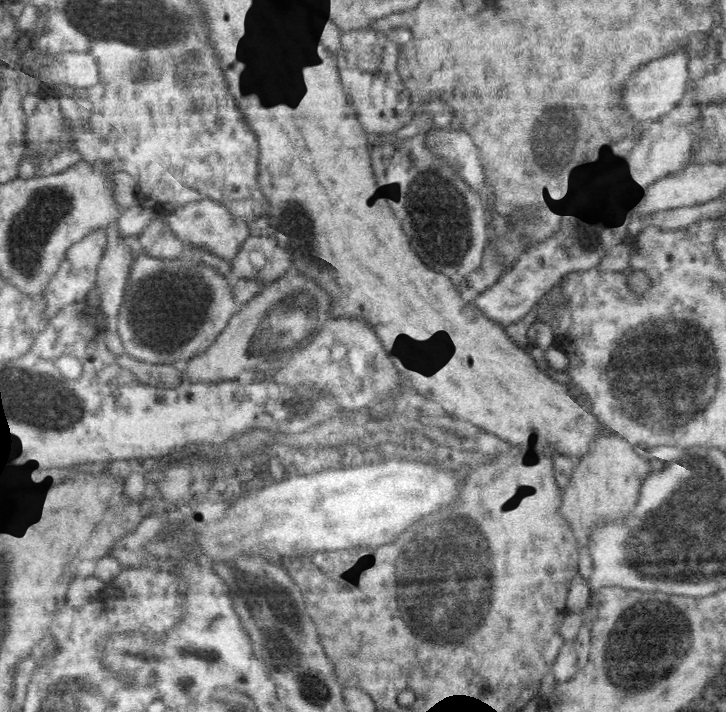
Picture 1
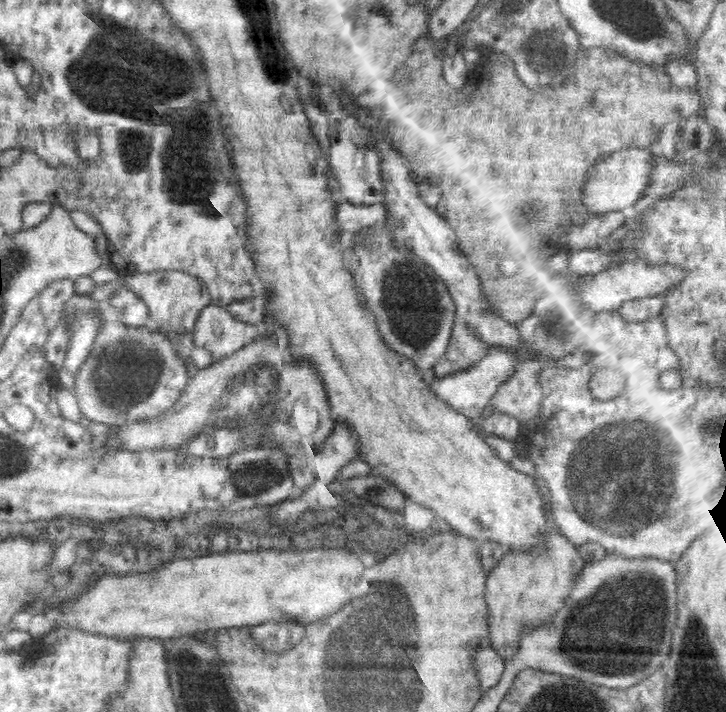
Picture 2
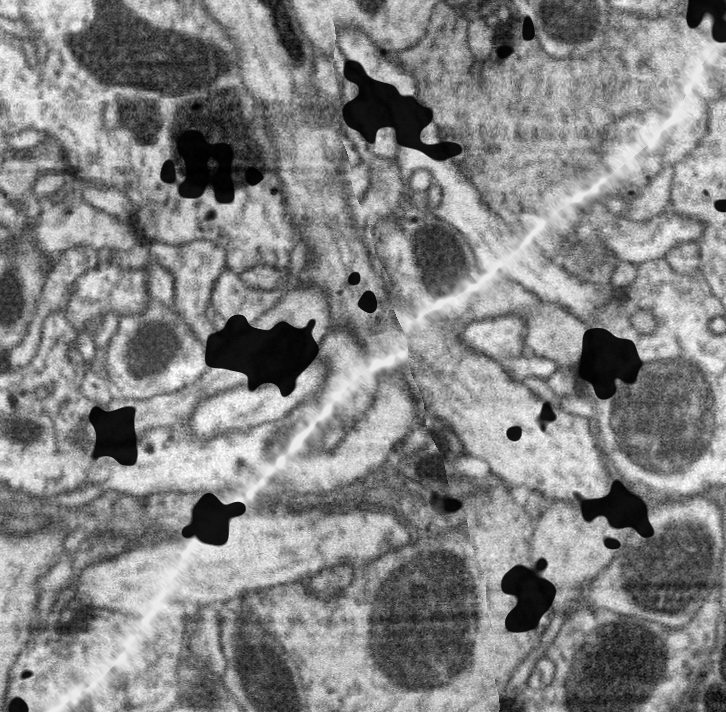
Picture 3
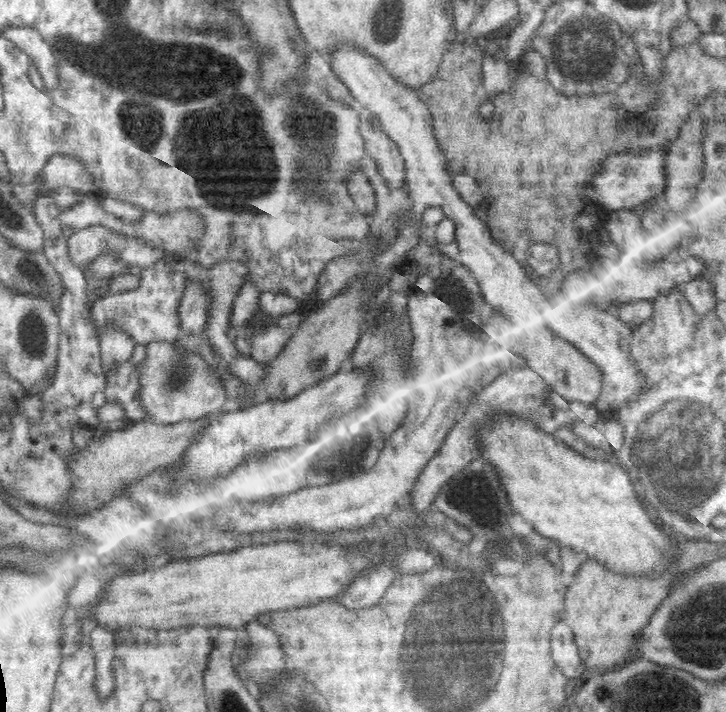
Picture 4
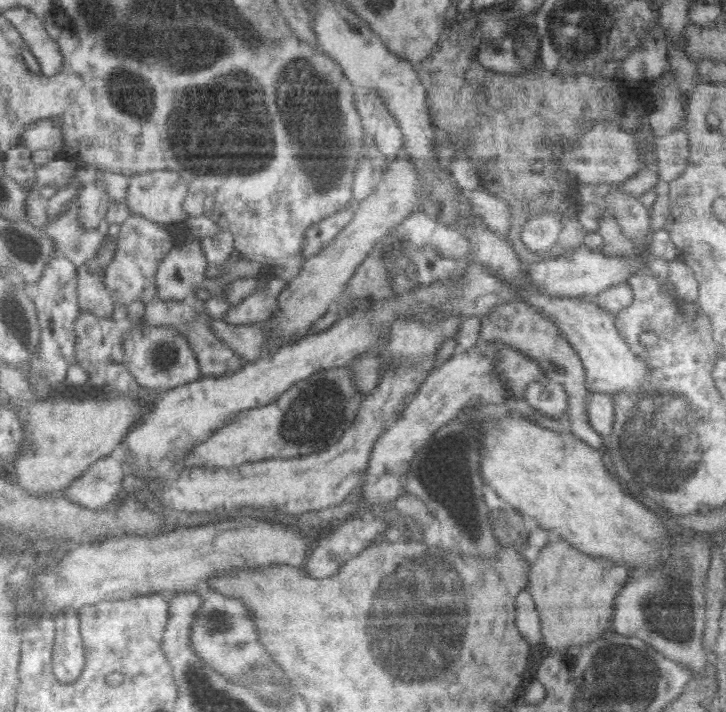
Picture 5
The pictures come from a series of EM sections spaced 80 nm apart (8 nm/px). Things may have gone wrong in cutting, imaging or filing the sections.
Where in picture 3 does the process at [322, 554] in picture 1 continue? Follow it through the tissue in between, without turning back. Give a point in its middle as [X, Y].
[329, 583]

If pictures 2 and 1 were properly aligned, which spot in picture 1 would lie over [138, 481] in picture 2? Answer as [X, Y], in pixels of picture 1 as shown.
[191, 419]

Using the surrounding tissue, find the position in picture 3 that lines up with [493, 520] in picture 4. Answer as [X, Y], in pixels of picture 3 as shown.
[459, 472]

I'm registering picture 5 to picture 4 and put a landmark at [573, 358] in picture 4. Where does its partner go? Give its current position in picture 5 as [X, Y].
[556, 339]

